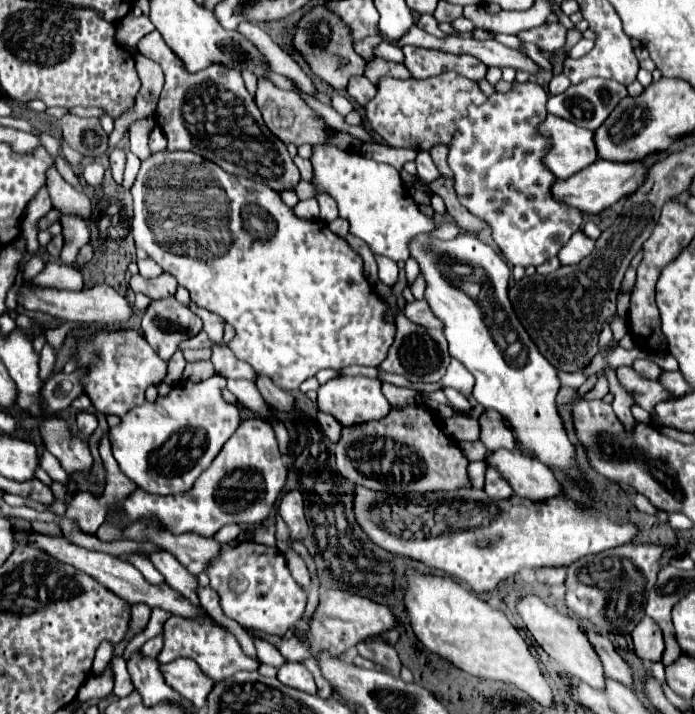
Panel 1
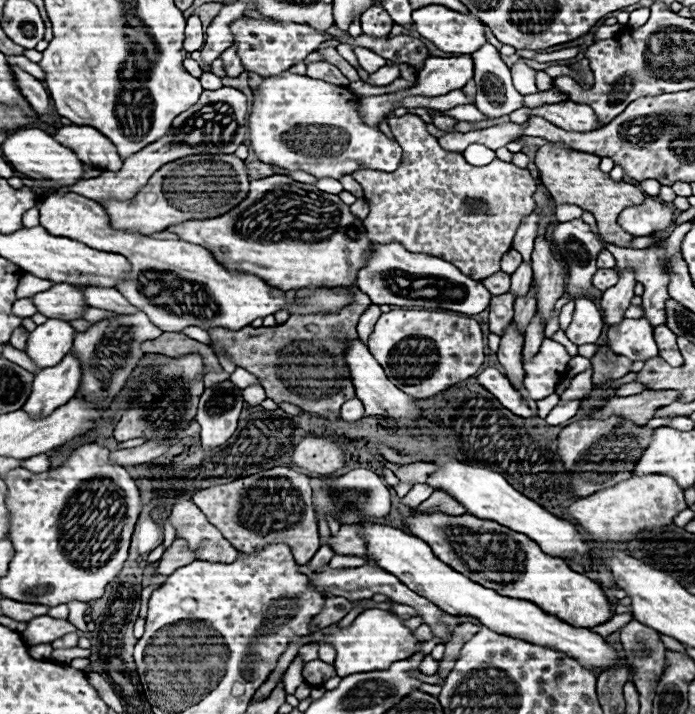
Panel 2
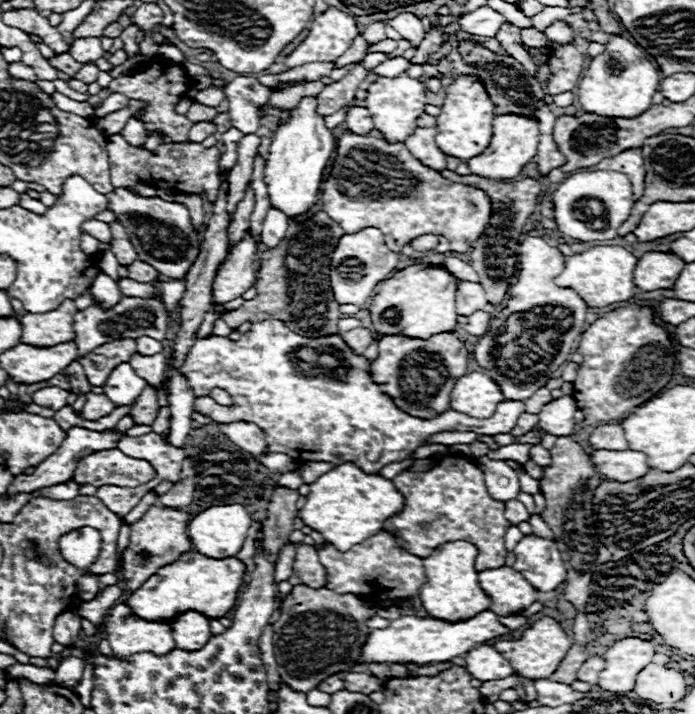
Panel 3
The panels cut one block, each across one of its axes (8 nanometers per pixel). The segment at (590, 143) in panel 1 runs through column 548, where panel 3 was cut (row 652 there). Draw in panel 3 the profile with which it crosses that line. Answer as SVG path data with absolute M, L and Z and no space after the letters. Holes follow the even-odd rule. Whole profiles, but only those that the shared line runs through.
M120 602L104 618L106 638L118 658L128 658L136 652L168 654L176 648L172 628L166 622L146 622L136 618L130 608Z

